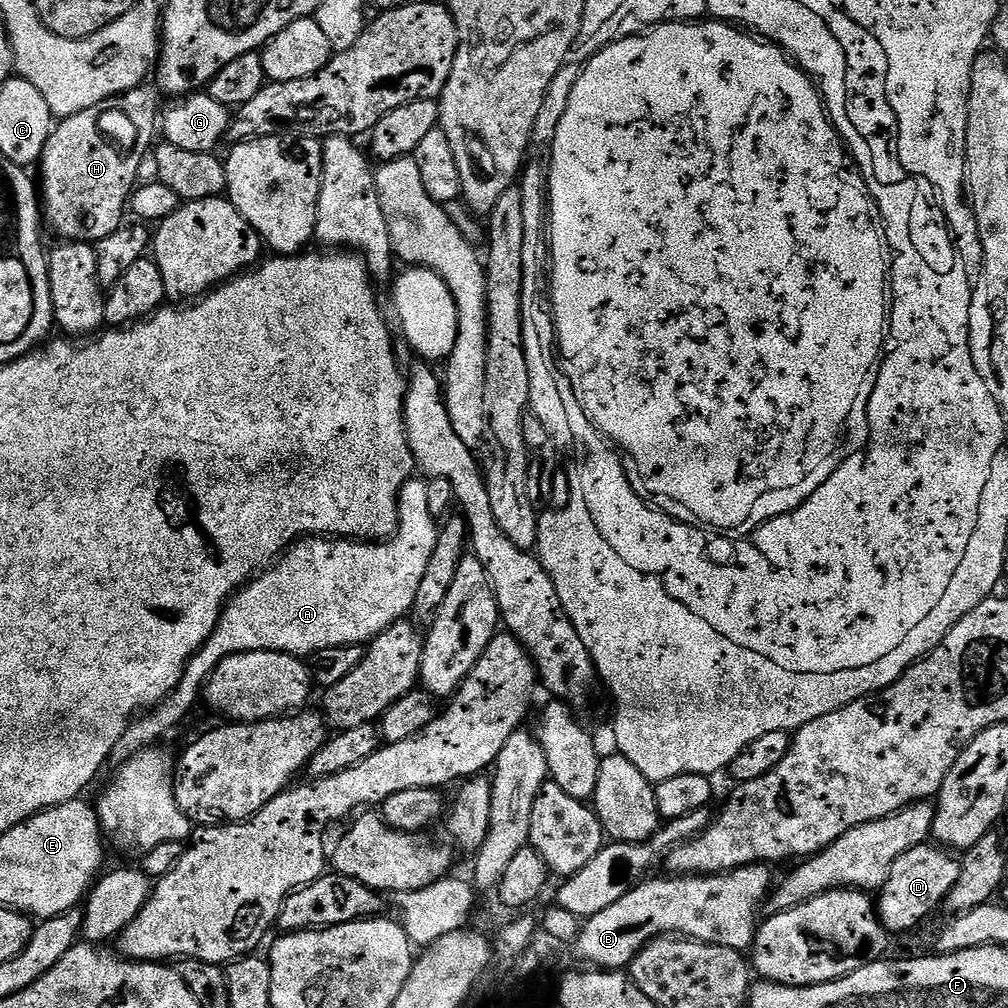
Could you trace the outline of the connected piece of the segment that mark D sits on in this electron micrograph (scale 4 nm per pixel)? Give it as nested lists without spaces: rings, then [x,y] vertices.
[[[929,842],[906,850],[906,854],[894,862],[890,878],[878,892],[878,915],[889,933],[908,932],[918,927],[936,907],[943,905],[960,873],[961,861],[952,856],[955,855],[951,851]]]

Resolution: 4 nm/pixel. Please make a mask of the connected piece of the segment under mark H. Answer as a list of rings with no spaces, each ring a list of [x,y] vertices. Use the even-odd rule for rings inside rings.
[[[145,82],[120,96],[111,96],[100,102],[98,108],[82,110],[78,114],[59,121],[52,137],[46,142],[44,155],[40,158],[39,167],[44,168],[44,184],[42,180],[42,216],[45,221],[52,220],[52,228],[64,242],[95,242],[106,238],[106,234],[114,234],[114,230],[123,227],[124,214],[127,215],[132,193],[140,178],[138,174],[142,166],[144,154],[153,147],[154,136],[158,134],[158,125],[162,107],[162,93],[152,82]],[[121,108],[136,124],[138,138],[136,147],[131,151],[122,151],[109,140],[99,128],[101,112]]]

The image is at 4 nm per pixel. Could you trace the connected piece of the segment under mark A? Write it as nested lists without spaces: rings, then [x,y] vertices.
[[[413,478],[408,480],[402,486],[400,491],[400,525],[396,527],[393,536],[389,536],[383,542],[365,542],[363,540],[350,540],[347,538],[325,538],[323,536],[309,536],[301,538],[281,555],[280,559],[275,561],[271,566],[263,569],[259,574],[252,577],[227,604],[224,605],[224,612],[220,616],[220,621],[216,629],[210,634],[210,638],[206,641],[198,651],[190,658],[190,662],[184,671],[184,677],[178,682],[178,686],[169,696],[151,709],[147,714],[141,715],[127,730],[126,734],[122,734],[122,738],[118,738],[118,746],[114,746],[114,750],[110,754],[108,764],[119,766],[129,760],[131,756],[135,756],[137,752],[155,745],[156,738],[160,738],[167,734],[171,728],[176,728],[184,720],[184,715],[195,706],[196,700],[201,699],[204,683],[210,678],[210,674],[218,666],[218,662],[222,662],[224,656],[229,656],[232,652],[253,652],[254,650],[270,650],[271,652],[289,652],[292,656],[308,658],[313,653],[320,650],[326,650],[330,647],[344,647],[347,644],[367,645],[378,634],[382,634],[392,624],[397,624],[399,620],[405,619],[412,612],[412,603],[416,600],[418,586],[422,586],[422,577],[426,575],[426,566],[430,566],[430,558],[434,558],[436,547],[440,541],[440,528],[438,527],[438,518],[434,514],[430,514],[430,490],[428,489],[428,480],[424,478]]]

